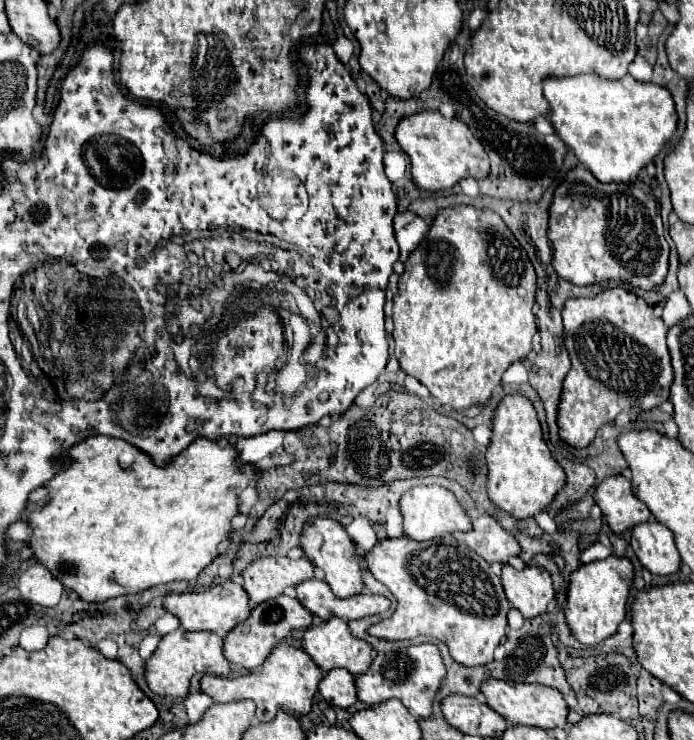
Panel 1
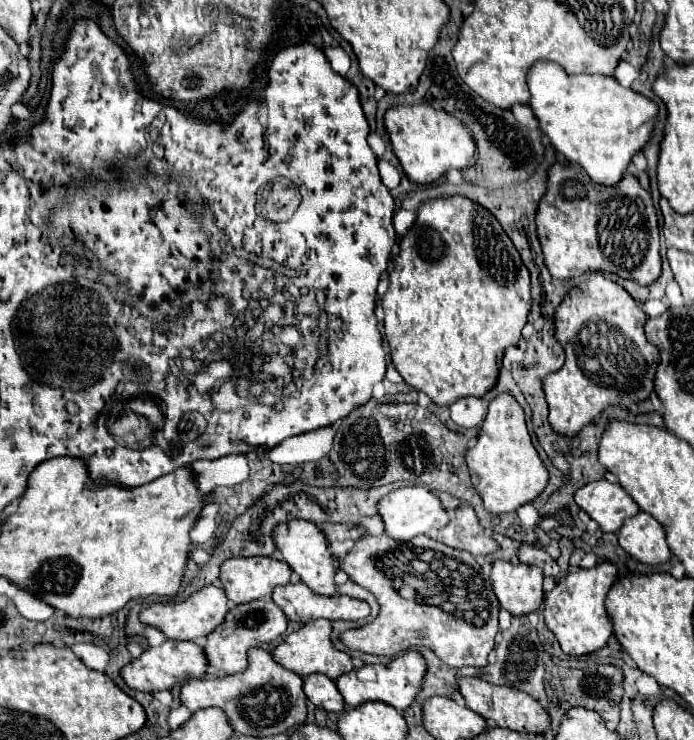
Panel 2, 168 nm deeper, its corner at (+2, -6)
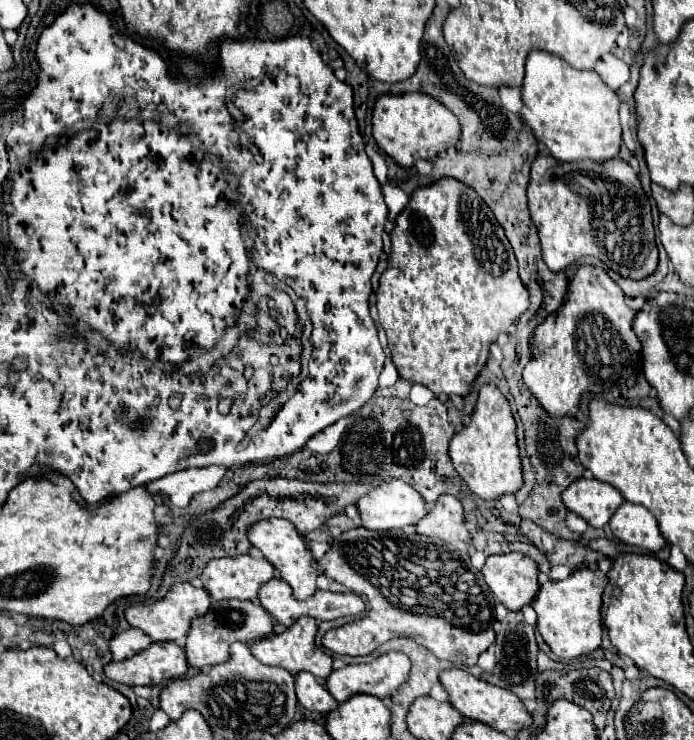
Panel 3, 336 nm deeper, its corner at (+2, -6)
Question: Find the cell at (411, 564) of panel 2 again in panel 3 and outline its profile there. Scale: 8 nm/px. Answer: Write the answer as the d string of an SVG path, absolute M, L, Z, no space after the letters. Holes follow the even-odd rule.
M352 528L344 532L340 538L332 540L328 554L318 562L326 576L334 578L336 582L344 584L346 588L368 600L368 610L364 618L328 630L324 634L322 644L330 652L366 656L392 638L408 636L426 646L434 656L442 660L450 660L458 666L474 666L478 656L484 650L488 650L490 644L494 644L496 634L492 630L492 624L496 620L494 614L496 598L488 590L482 572L474 570L474 566L470 564L470 556L466 552L460 552L452 544L440 542L438 538L420 536L408 530L374 532L366 528Z

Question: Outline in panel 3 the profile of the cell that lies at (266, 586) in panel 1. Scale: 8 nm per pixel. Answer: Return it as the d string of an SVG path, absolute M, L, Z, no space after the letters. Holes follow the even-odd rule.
M244 554L244 556L236 556L236 558L216 558L216 560L208 562L200 580L214 600L230 600L230 598L256 600L260 586L266 584L268 580L272 580L274 574L276 574L276 568L272 564L268 564L264 558L256 560L248 554Z

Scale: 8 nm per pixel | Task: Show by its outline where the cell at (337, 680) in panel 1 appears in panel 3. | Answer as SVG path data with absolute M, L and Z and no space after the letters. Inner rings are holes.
M298 672L294 676L296 682L296 696L298 702L310 710L310 712L320 712L320 714L328 714L332 710L336 710L338 702L332 698L332 694L328 694L326 686L322 682L318 682L318 678L314 674L308 672Z

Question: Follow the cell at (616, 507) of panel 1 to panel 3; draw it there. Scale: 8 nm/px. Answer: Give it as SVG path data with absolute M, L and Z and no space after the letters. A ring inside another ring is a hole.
M578 478L566 488L562 498L570 512L576 512L594 528L608 524L610 516L624 502L622 494L614 486L596 478Z

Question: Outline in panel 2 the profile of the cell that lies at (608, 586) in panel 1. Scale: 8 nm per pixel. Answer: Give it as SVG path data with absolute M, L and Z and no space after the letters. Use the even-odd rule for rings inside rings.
M610 562L596 564L588 570L576 570L556 580L556 586L544 596L544 622L554 632L560 648L570 656L582 656L606 646L612 636L612 624L604 608L608 590L618 578L618 570Z

